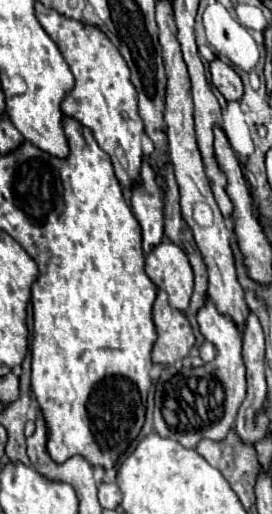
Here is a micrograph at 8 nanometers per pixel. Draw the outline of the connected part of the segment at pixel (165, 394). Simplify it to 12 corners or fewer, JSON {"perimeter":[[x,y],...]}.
{"perimeter":[[207,299],[217,357],[165,367],[155,433],[195,449],[223,441],[245,399],[241,333]]}

